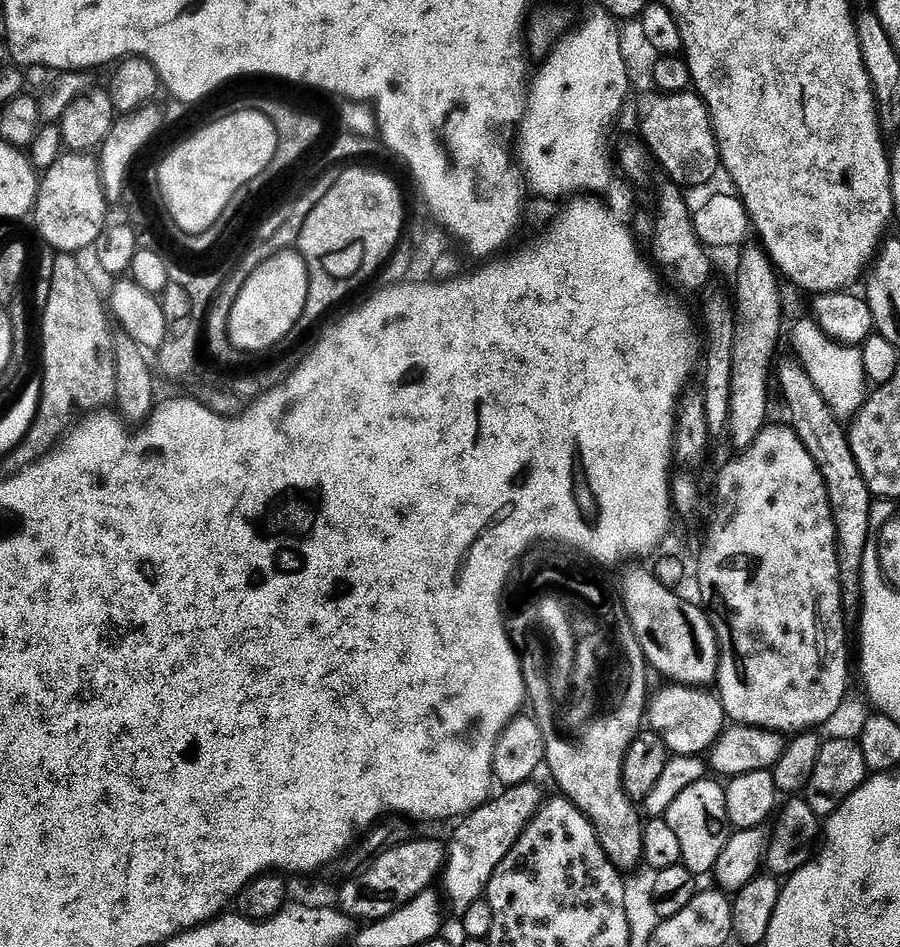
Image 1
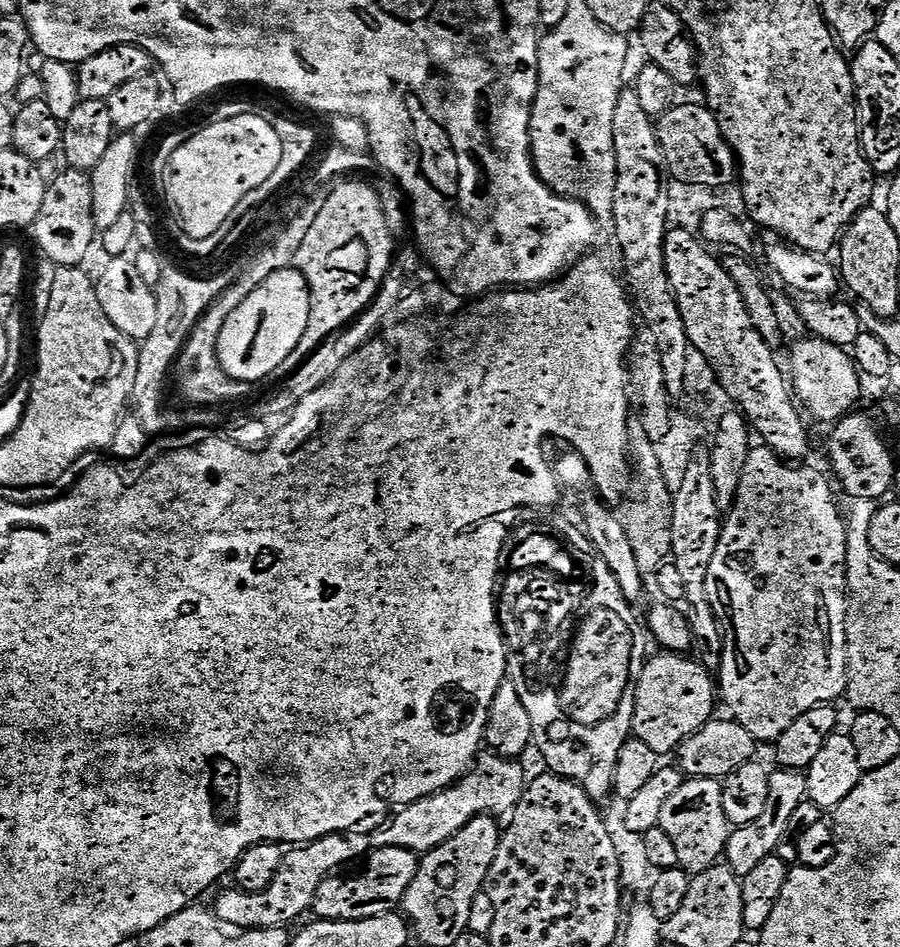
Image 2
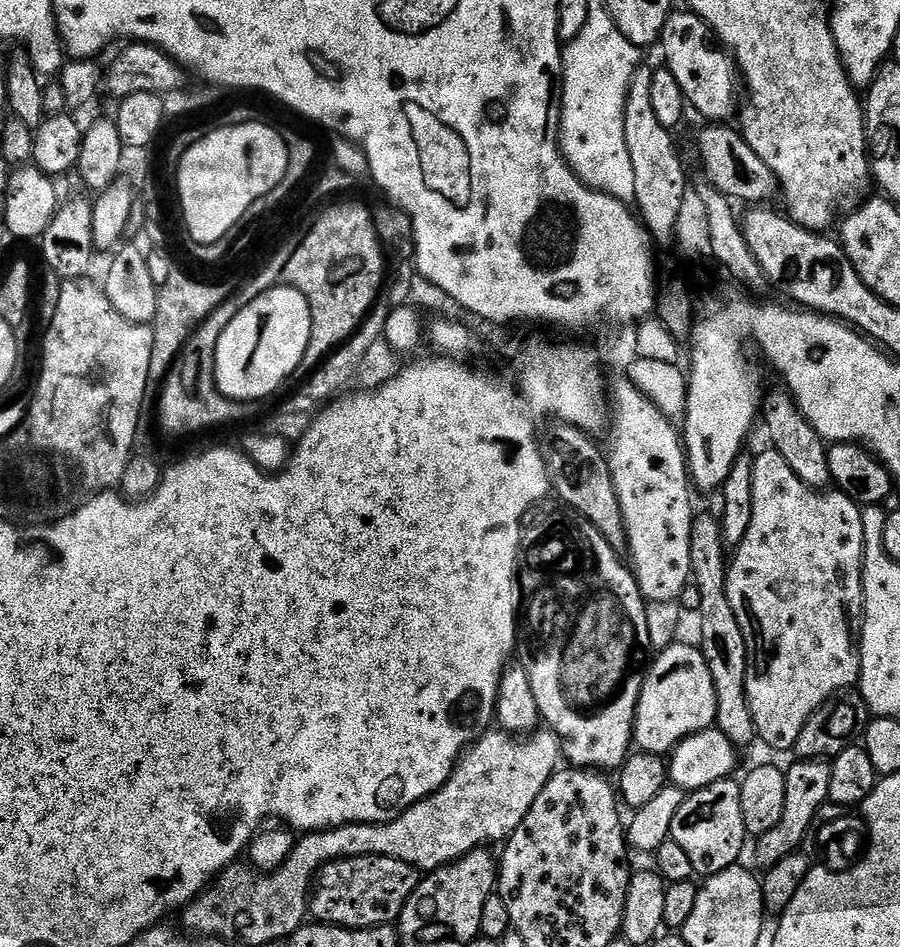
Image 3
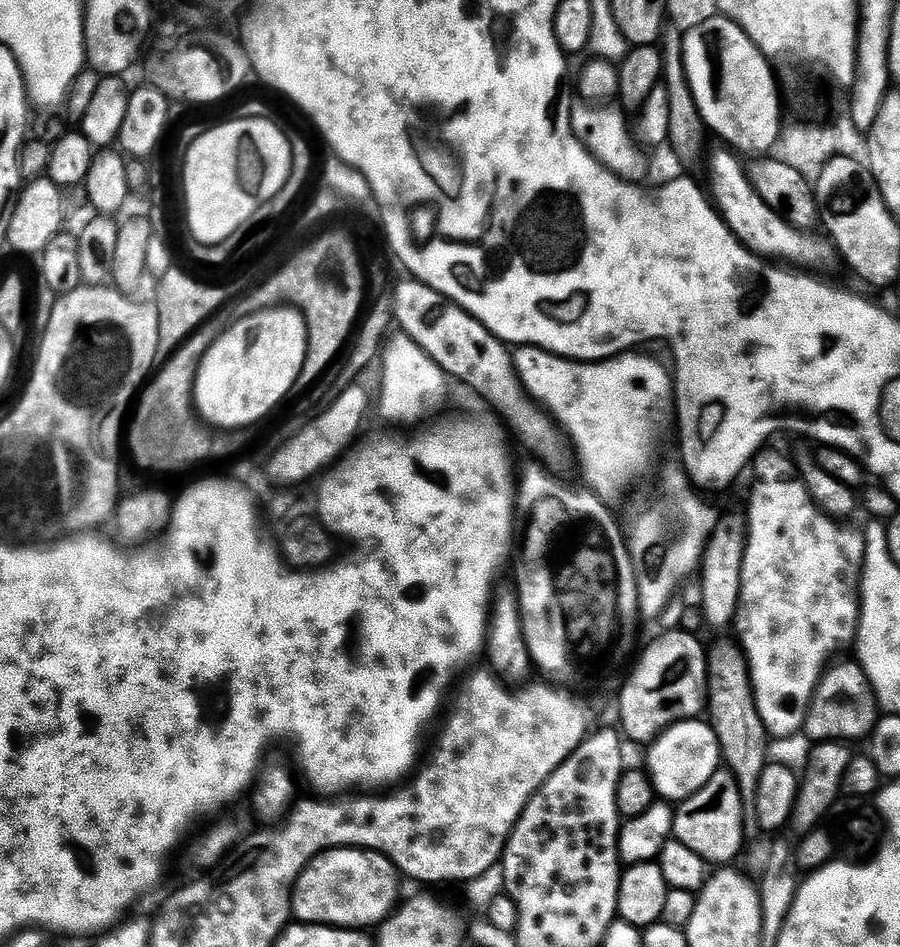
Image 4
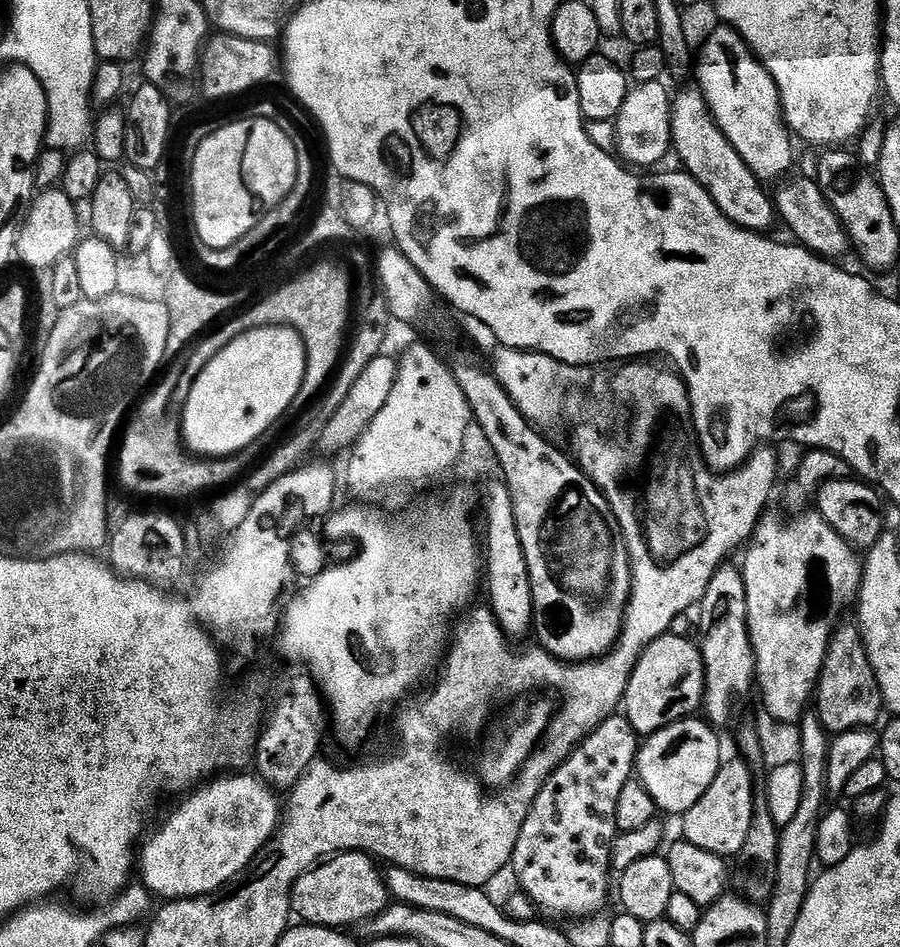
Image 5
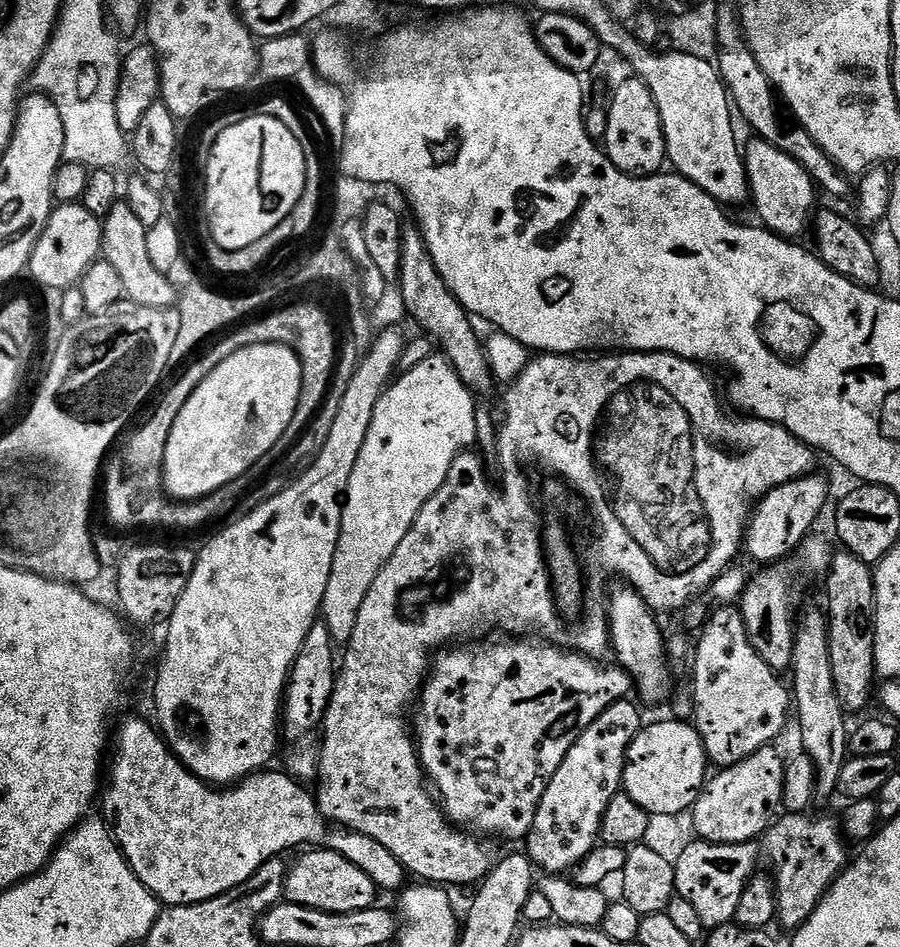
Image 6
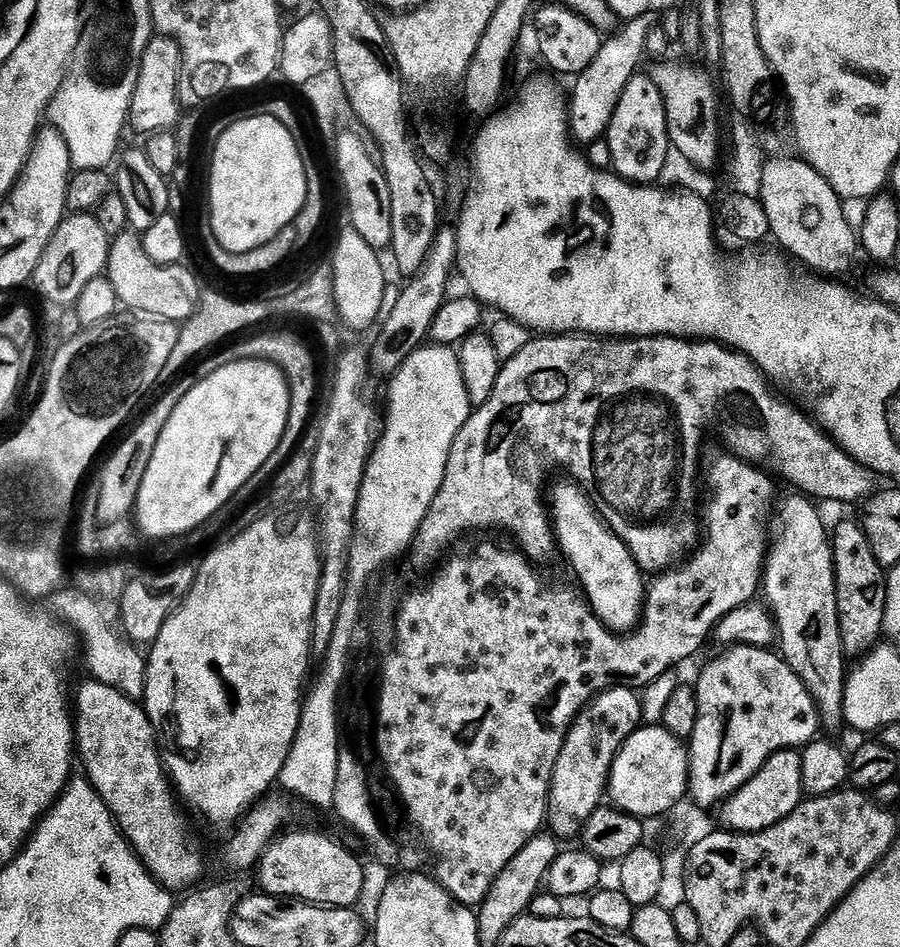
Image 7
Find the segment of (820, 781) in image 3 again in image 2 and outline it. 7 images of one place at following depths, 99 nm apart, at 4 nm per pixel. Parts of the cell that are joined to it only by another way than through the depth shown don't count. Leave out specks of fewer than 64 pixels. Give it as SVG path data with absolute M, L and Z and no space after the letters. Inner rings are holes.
M776 770L770 775L770 790L772 791L772 802L770 811L759 824L748 824L745 828L736 828L732 837L728 840L726 853L727 867L731 868L737 876L743 878L748 876L752 870L762 866L766 858L770 858L777 851L776 848L784 840L800 803L805 803L808 795L808 778L800 770Z

